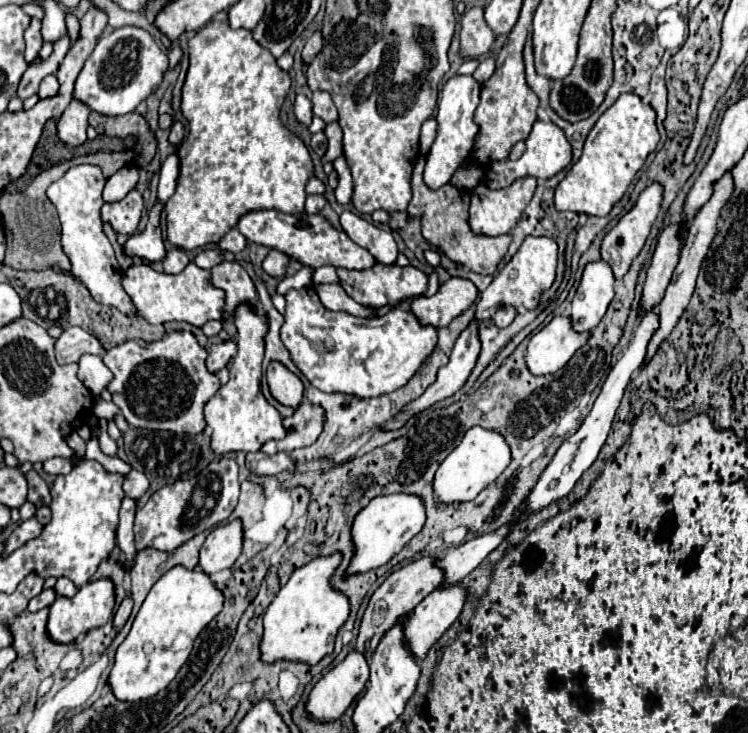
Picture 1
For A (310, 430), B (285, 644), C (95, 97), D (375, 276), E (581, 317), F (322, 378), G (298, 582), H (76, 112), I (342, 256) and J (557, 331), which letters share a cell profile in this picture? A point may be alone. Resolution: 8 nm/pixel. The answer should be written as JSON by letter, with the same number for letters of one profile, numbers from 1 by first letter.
{"A":1,"B":2,"C":3,"D":4,"E":5,"F":6,"G":2,"H":7,"I":8,"J":9}

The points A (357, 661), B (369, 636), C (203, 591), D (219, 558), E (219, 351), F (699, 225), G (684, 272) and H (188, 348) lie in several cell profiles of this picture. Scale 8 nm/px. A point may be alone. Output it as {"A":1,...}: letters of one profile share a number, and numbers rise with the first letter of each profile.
{"A":1,"B":2,"C":3,"D":4,"E":5,"F":6,"G":6,"H":7}

